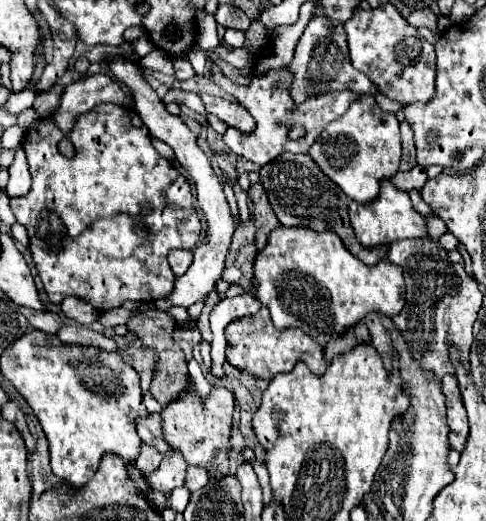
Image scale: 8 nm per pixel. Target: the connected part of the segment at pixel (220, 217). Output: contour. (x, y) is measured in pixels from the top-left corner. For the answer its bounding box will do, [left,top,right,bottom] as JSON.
[107,57,235,309]

